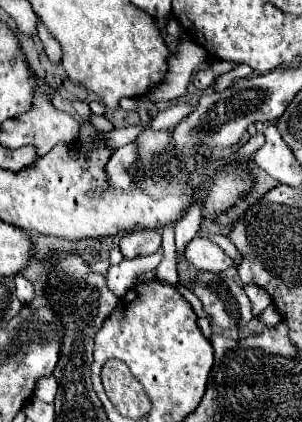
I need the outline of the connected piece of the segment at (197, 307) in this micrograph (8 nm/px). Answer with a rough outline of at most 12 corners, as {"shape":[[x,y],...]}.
{"shape":[[189,288],[177,290],[191,304],[198,317],[209,319],[201,301]]}

